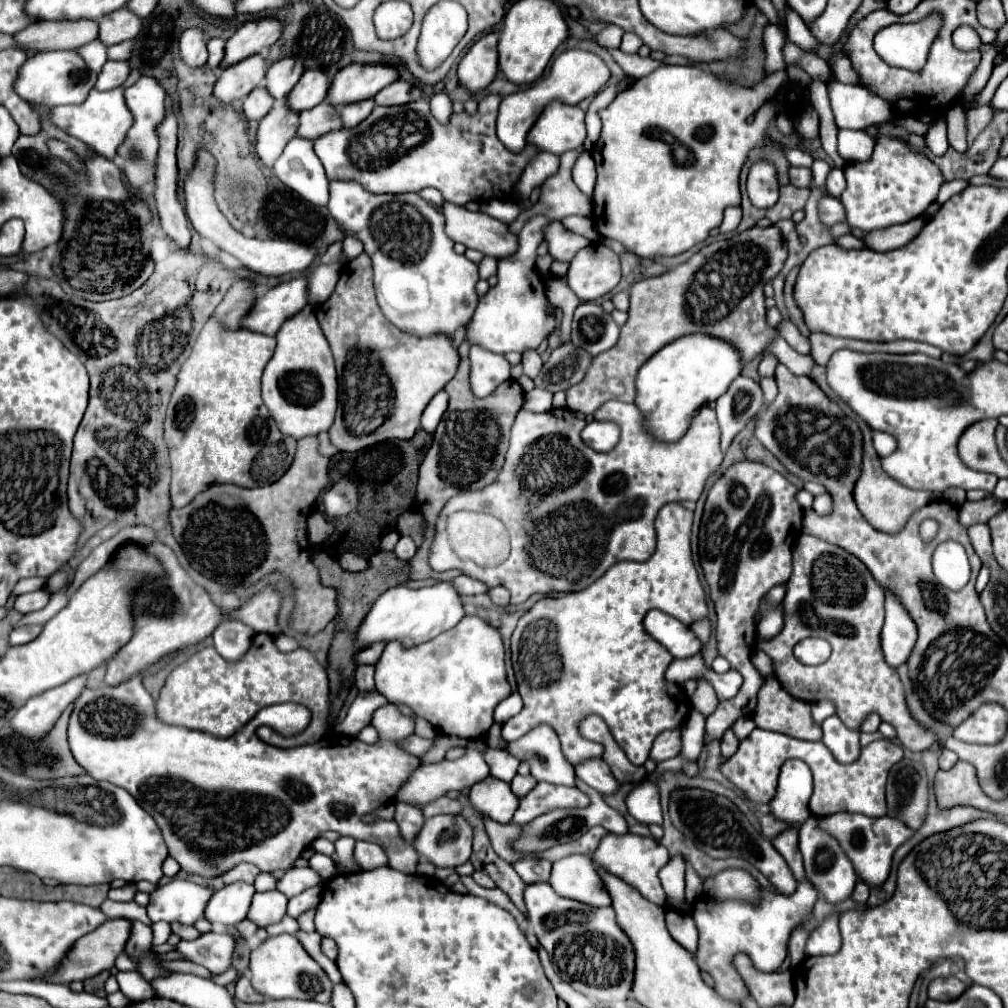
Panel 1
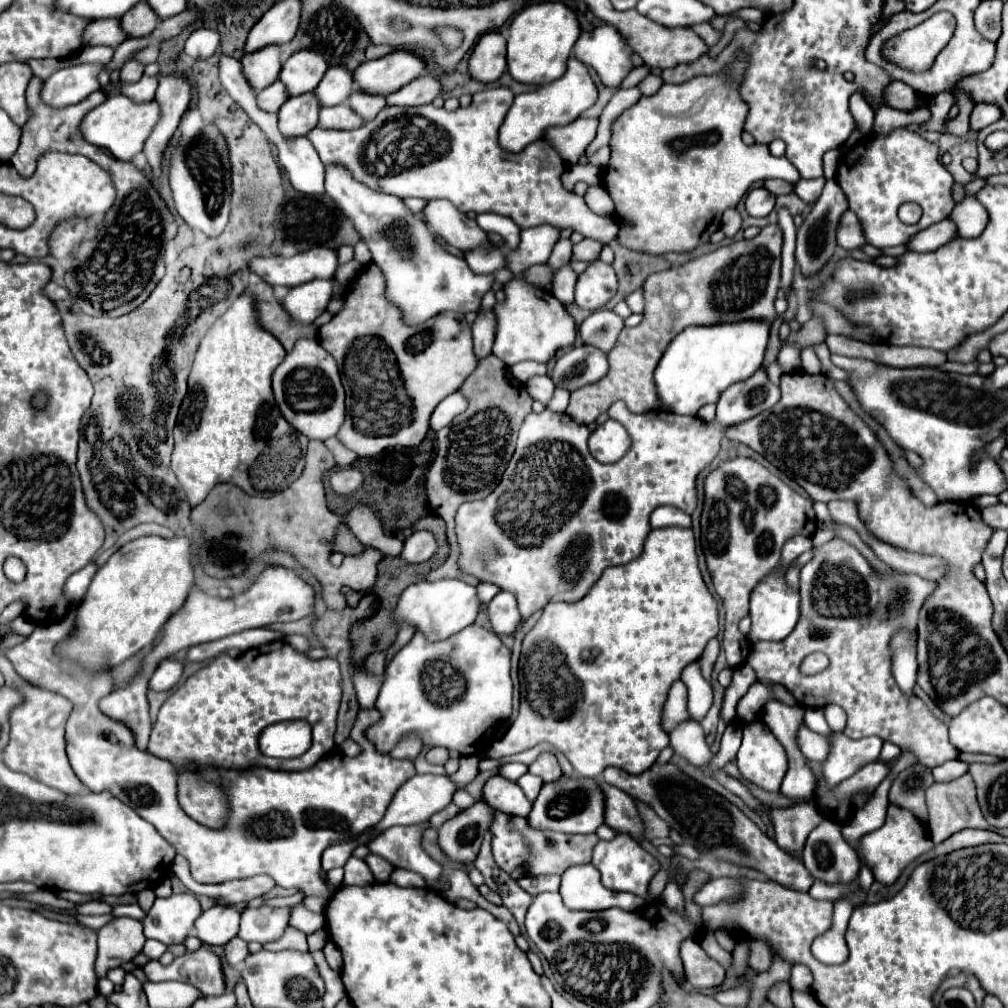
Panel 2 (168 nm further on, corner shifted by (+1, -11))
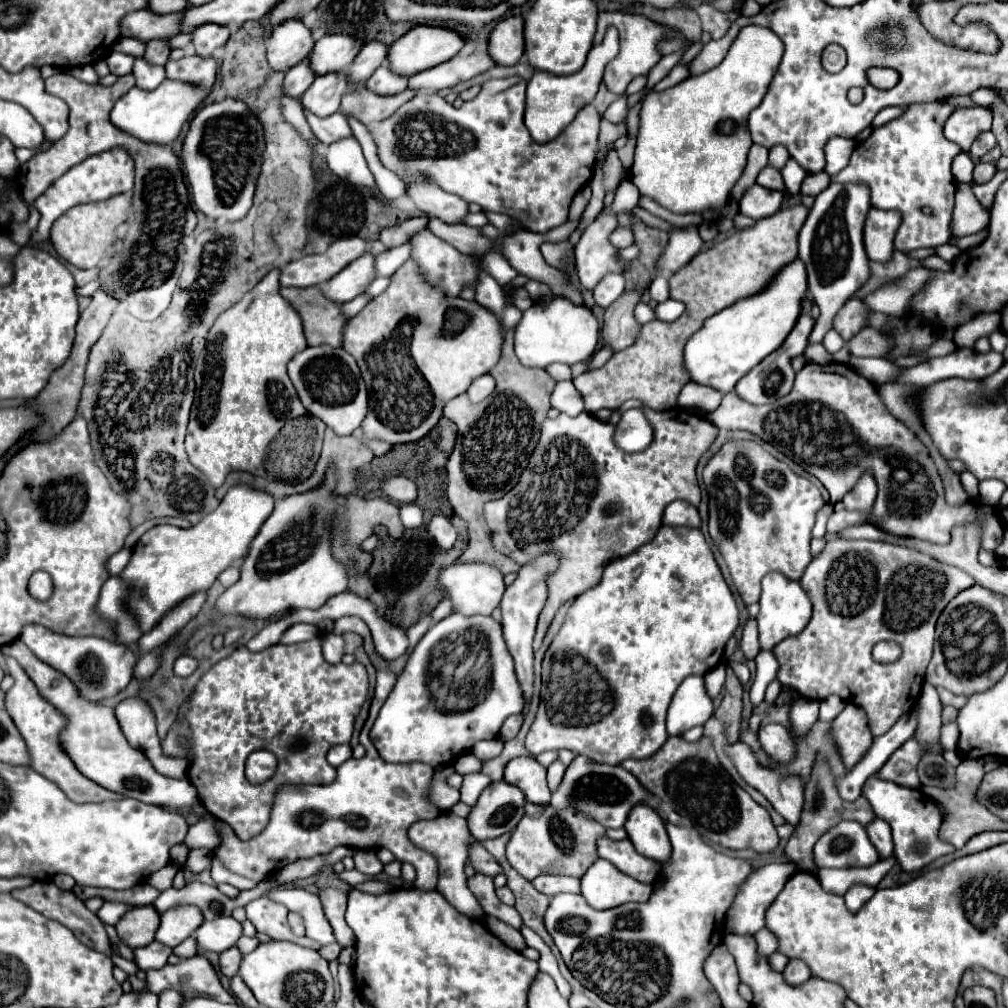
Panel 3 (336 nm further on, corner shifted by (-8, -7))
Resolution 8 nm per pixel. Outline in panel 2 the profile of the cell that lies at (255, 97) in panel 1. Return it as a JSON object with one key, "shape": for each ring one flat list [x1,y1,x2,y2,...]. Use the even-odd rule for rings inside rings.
{"shape":[[275,80,271,86,257,94,257,104,261,106,261,110,269,110,271,114,275,114,285,100,287,100,285,86,279,80]]}

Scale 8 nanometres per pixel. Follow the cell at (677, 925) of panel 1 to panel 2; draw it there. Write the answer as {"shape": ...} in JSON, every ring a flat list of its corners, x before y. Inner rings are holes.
{"shape":[[687,938,687,942,681,942,681,960,683,960,685,974,689,978,689,984,693,984,693,988,697,990,719,986,725,978,725,970,717,966,717,962,711,960,693,938]]}

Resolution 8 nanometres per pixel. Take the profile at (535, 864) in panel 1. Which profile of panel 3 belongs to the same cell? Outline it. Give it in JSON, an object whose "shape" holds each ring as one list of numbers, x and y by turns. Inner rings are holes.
{"shape":[[540,876,532,880,532,884,536,890,540,890,546,896,554,896,560,892,580,894,580,878,572,878,572,876]]}

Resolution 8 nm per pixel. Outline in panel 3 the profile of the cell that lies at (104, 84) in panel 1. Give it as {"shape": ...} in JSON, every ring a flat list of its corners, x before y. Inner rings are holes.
{"shape":[[154,38,154,40,150,40,150,42,146,44,146,54,144,54,144,58,146,58,146,62,150,62,150,64,160,64,160,66,164,66,164,64,168,62,170,50,172,50,172,48,170,48,168,40]]}

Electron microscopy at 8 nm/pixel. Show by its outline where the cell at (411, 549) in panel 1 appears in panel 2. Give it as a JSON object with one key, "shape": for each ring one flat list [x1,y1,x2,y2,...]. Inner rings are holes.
{"shape":[[413,532,407,540,405,540,405,546,403,546,403,552,401,552,401,560,403,562,409,562,409,564,419,564,419,562,425,562,429,560,437,550,437,544,435,544,435,538,431,532]]}

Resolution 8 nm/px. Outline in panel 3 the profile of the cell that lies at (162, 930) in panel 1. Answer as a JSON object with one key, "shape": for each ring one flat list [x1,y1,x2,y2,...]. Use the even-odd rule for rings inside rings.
{"shape":[[152,942,144,948,134,948,134,964,140,968,140,970,154,970,154,968,160,968,160,966,166,966,166,960,168,956,172,954,172,948,168,946,162,946,160,942]]}

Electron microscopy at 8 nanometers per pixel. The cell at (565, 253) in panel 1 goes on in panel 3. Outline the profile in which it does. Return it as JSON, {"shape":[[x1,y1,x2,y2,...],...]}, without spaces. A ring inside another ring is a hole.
{"shape":[[618,226,618,228,612,232,610,240,612,240,614,246,620,246,620,248,628,248,628,246,632,246,632,244,634,244,632,228,622,228,622,226]]}

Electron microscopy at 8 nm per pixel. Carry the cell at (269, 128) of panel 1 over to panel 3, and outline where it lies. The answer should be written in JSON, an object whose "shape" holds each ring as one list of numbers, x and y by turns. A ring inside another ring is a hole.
{"shape":[[330,72,324,76,318,76,316,82,304,92,302,102,304,106,314,112,316,116,324,118,340,110,340,100,342,94,346,92,346,76,344,72]]}

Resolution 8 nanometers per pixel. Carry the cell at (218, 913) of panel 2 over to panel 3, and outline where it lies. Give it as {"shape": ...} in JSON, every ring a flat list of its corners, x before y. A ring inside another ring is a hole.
{"shape":[[232,916,204,922,194,932,194,938,202,950,218,952,218,954,232,948,240,936,242,936,242,926]]}

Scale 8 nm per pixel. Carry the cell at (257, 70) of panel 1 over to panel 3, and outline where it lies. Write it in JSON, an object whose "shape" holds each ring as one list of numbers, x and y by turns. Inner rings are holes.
{"shape":[[290,18,274,26,268,40,268,62,274,70,290,70,314,48,312,32,302,20]]}

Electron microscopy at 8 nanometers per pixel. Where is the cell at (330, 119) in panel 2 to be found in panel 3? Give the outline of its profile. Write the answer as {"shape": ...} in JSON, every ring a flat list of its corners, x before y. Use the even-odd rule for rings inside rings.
{"shape":[[410,88,406,92,390,96,390,98,382,98,378,94,370,94,370,90,364,90,360,94,348,92,342,98,342,112,344,114,354,114,364,124,370,124,370,122,384,120,386,116,394,114,404,102,408,102,416,94,418,92,414,92]]}

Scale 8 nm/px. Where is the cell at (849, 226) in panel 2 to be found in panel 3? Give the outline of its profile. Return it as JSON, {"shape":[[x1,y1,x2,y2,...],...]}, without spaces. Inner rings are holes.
{"shape":[[872,208,866,220,864,244,870,260,890,262,894,252,894,234,900,224,900,214,894,210]]}

